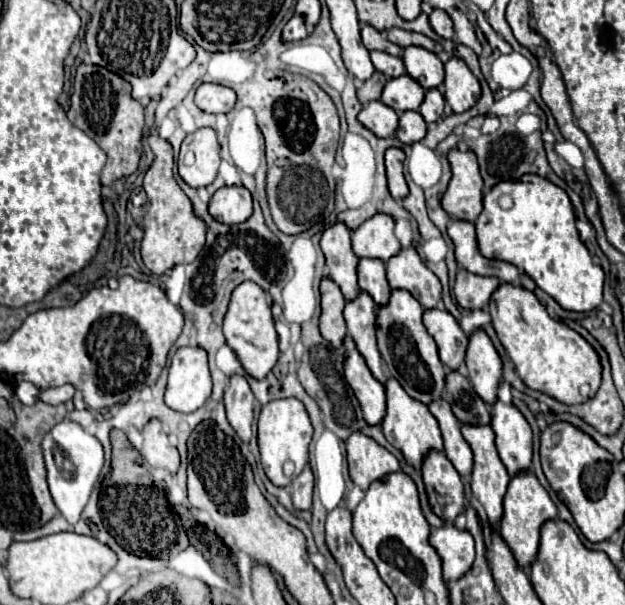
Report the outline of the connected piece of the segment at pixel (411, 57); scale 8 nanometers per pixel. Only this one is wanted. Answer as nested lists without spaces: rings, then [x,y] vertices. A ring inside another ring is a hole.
[[[422,46],[404,48],[402,60],[406,64],[406,72],[424,88],[436,88],[444,80],[444,64],[434,52]]]

